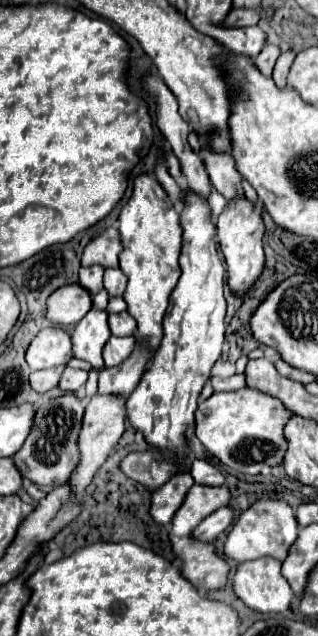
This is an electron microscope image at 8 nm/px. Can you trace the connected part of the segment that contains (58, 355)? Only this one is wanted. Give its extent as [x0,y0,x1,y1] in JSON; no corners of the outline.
[27,328,71,370]

